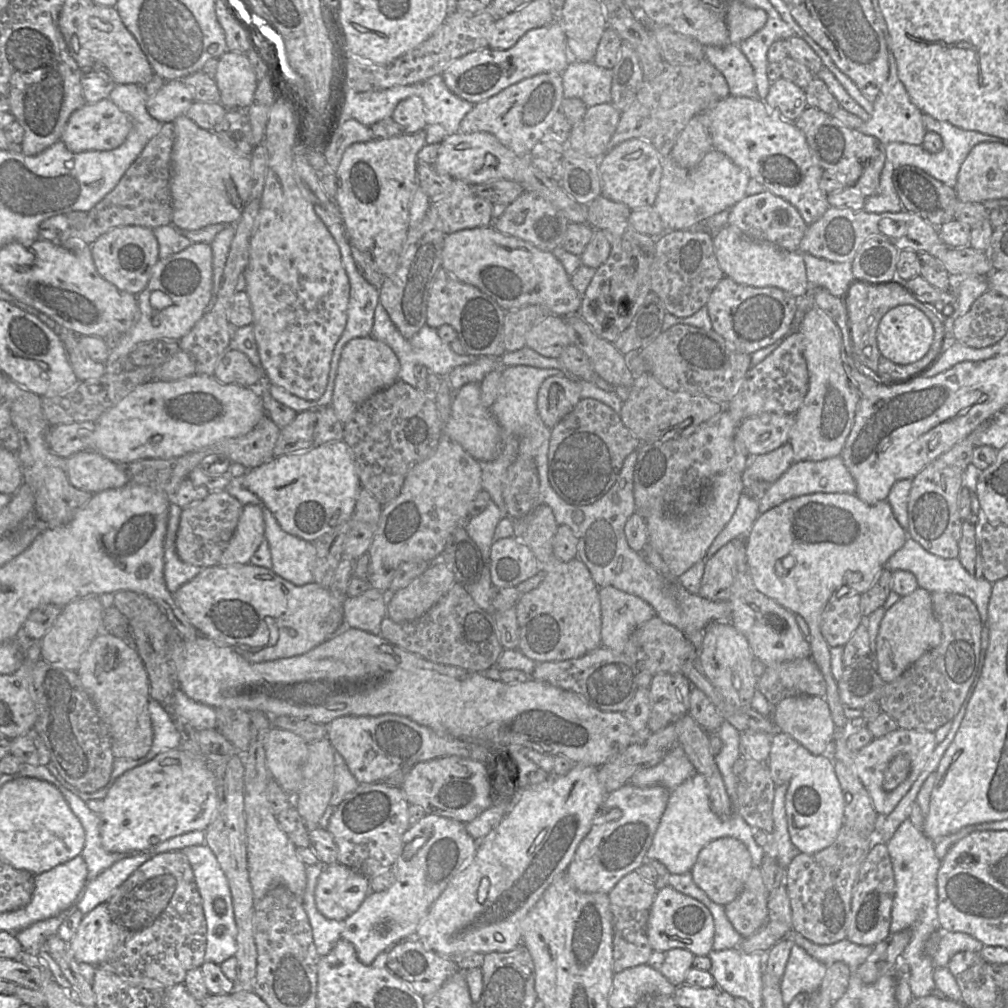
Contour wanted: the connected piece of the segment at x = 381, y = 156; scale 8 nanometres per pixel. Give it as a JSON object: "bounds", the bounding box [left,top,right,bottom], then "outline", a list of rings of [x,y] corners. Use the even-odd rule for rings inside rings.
{"bounds":[335,129,425,275],"outline":[[[425,129],[391,138],[378,138],[368,142],[354,143],[345,150],[336,170],[339,188],[335,202],[342,213],[343,225],[350,246],[355,246],[371,255],[383,275],[394,272],[407,239],[410,205],[418,187],[418,153],[425,144]]]}

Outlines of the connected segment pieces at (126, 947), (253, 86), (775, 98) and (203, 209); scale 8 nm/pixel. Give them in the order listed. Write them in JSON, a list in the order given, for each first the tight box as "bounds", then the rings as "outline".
[{"bounds":[104,851,207,989],"outline":[[[181,851],[154,855],[137,868],[105,902],[112,922],[118,929],[118,945],[104,966],[119,975],[149,977],[161,982],[166,989],[184,983],[189,970],[204,963],[207,943],[207,924],[202,899],[192,868]]]},{"bounds":[214,51,259,109],"outline":[[[229,51],[222,55],[214,79],[226,109],[247,109],[252,104],[259,81],[245,53]]]},{"bounds":[764,77,808,122],"outline":[[[782,77],[771,84],[764,101],[780,117],[793,122],[808,107],[805,90]]]},{"bounds":[170,114,253,230],"outline":[[[182,114],[174,120],[175,139],[170,161],[172,225],[184,230],[198,230],[212,224],[235,224],[250,201],[253,185],[251,154],[243,154],[224,144],[212,130],[199,127]]]}]

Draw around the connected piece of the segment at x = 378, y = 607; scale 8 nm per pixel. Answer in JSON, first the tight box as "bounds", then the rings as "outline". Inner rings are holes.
{"bounds":[343,588,389,635],"outline":[[[369,588],[362,594],[347,597],[343,602],[343,618],[347,627],[380,635],[381,622],[387,617],[386,606],[389,595]]]}

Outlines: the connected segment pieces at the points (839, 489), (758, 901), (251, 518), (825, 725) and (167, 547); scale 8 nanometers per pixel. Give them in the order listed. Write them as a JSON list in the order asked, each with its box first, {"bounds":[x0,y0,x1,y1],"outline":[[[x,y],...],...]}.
[{"bounds":[758,455,856,514],"outline":[[[841,455],[821,461],[793,462],[790,468],[758,500],[760,514],[792,498],[814,493],[856,494],[856,482]]]},{"bounds":[724,867,768,939],"outline":[[[753,867],[741,893],[724,906],[735,930],[747,939],[760,930],[768,919],[768,892],[759,867]]]},{"bounds":[219,505,265,565],"outline":[[[244,505],[237,527],[219,560],[219,565],[247,564],[265,538],[262,508]]]},{"bounds":[772,695,837,755],"outline":[[[801,695],[783,699],[774,707],[772,720],[779,731],[791,736],[814,755],[825,753],[837,730],[825,698],[818,696]]]},{"bounds":[164,504,203,594],"outline":[[[170,504],[164,540],[164,578],[167,589],[172,594],[197,576],[203,569],[182,561],[176,552],[175,540],[182,509],[178,505]]]}]

